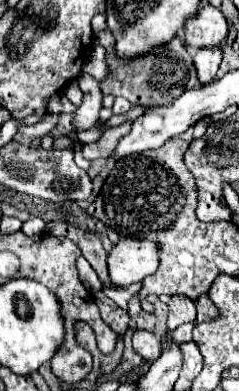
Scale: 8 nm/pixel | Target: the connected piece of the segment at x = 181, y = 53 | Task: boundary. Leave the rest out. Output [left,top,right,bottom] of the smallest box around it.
[95,30,199,105]

